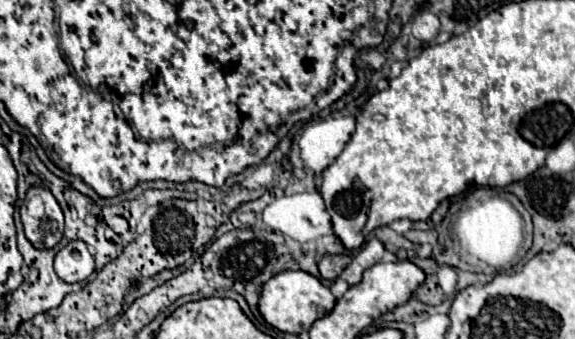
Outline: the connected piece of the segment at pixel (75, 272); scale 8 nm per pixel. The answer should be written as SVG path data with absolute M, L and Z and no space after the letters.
M77 240L69 242L55 256L55 272L65 282L83 282L93 272L93 256L87 244Z

